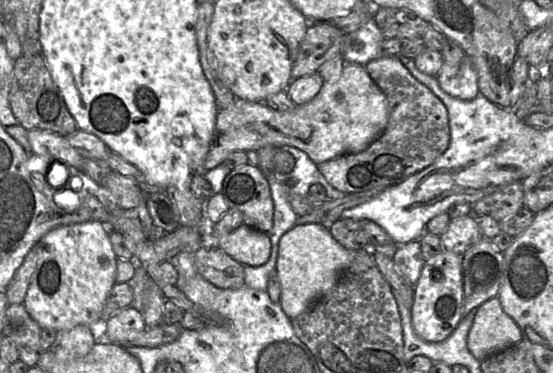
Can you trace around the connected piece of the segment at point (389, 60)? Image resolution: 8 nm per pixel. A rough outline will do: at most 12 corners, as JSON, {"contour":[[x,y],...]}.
{"contour":[[397,56],[364,67],[389,120],[317,164],[345,194],[400,183],[450,142],[446,107]]}

